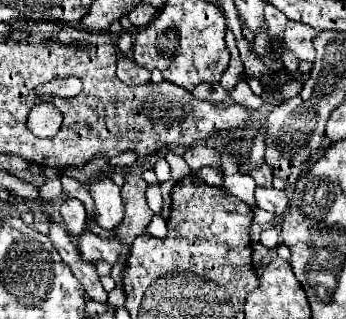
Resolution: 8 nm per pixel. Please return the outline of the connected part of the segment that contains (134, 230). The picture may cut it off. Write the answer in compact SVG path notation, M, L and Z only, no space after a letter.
M127 172L123 178L125 178L125 184L123 184L125 218L115 230L111 230L111 232L103 230L101 238L109 238L109 236L117 234L127 246L131 246L131 240L145 232L145 226L151 222L153 212L151 212L151 208L147 206L147 200L145 200L147 182L141 178L141 174Z

